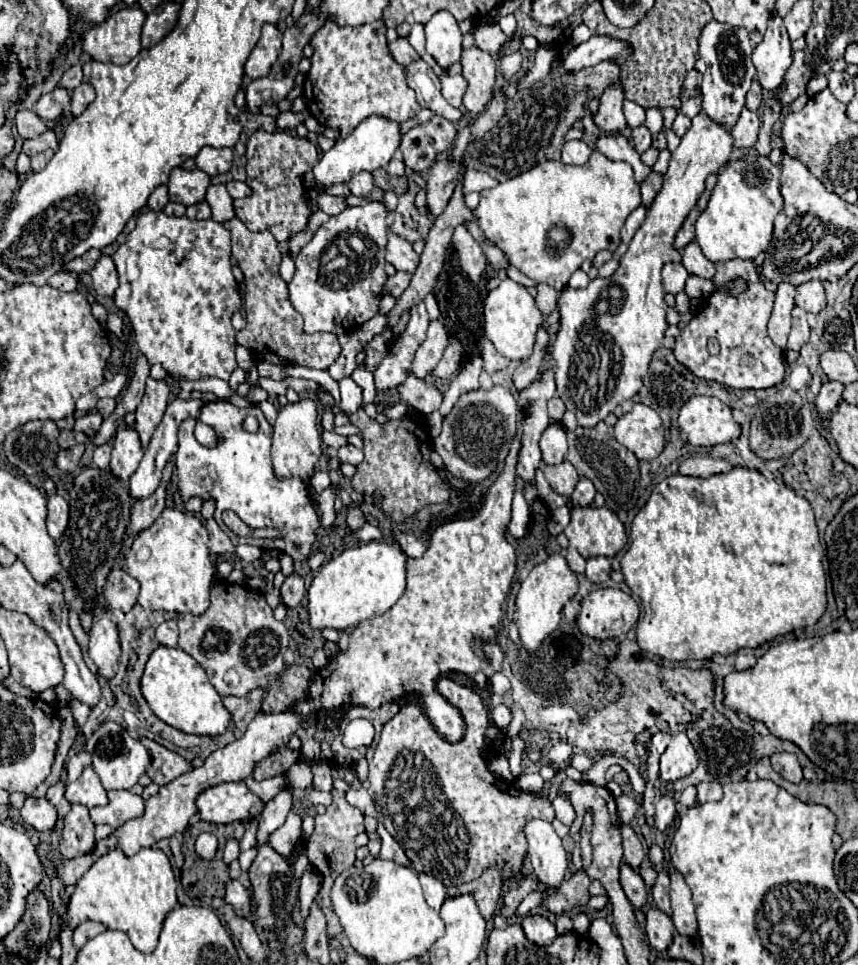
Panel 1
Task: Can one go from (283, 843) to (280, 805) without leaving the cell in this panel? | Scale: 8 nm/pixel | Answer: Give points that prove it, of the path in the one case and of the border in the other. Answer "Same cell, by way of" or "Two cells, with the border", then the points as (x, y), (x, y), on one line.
Two cells, with the border (268, 843), (269, 836), (275, 830), (277, 830), (277, 828), (280, 828), (285, 823), (285, 820), (287, 819), (289, 812), (292, 809), (296, 808)

